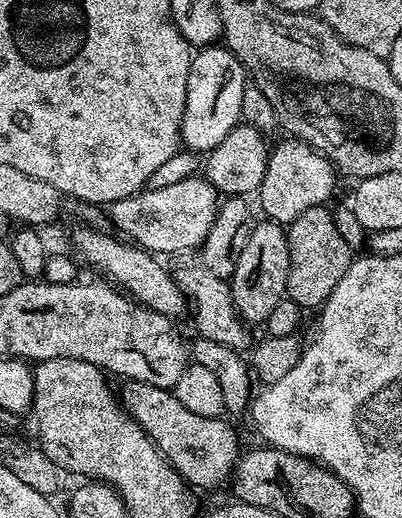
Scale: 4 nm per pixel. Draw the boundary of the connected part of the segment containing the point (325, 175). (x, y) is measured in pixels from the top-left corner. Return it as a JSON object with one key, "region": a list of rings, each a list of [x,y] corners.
{"region":[[[283,138],[279,145],[270,149],[264,181],[261,182],[257,199],[263,207],[262,215],[282,226],[290,226],[305,210],[328,203],[335,188],[337,173],[335,167],[304,140]]]}

